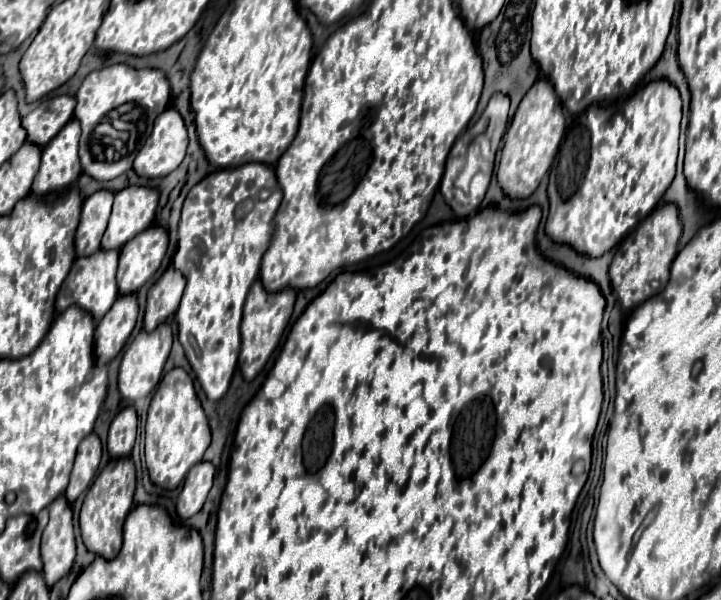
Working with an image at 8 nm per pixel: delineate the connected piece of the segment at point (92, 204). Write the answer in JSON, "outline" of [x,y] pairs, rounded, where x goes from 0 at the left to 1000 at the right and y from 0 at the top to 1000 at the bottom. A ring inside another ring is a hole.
{"outline":[[[137,317],[115,337],[112,370],[104,387],[107,430],[126,427],[140,413],[137,407],[140,407],[140,393],[151,370],[154,343],[157,343],[157,320],[151,317]]]}

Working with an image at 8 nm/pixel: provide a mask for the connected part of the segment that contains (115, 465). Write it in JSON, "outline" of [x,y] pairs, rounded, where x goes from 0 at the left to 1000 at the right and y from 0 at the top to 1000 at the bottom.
{"outline":[[[160,763],[154,767],[140,790],[135,793],[135,800],[129,803],[129,810],[123,813],[118,833],[115,833],[115,847],[112,847],[112,893],[115,893],[115,907],[121,910],[123,920],[146,930],[146,933],[157,933],[165,917],[168,917],[168,883],[171,883],[171,870],[179,857],[179,850],[184,847],[184,823],[187,823],[187,777],[182,763]]]}

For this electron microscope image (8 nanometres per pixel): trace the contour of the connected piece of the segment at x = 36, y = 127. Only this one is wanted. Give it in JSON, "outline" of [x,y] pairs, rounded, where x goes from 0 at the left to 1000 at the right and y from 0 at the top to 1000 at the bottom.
{"outline":[[[79,160],[68,170],[57,170],[40,193],[32,197],[32,213],[37,217],[37,233],[51,243],[62,243],[82,223],[82,217],[101,197],[104,163]]]}

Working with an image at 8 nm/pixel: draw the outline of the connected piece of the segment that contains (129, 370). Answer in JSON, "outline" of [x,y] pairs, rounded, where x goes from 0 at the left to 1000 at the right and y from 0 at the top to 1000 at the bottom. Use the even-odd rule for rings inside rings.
{"outline":[[[223,540],[215,553],[196,550],[190,557],[190,563],[176,577],[171,600],[168,600],[168,613],[165,613],[165,653],[168,653],[168,660],[179,670],[207,660],[223,633],[226,610],[232,603],[234,587],[237,587],[237,547],[234,547],[234,540]]]}

